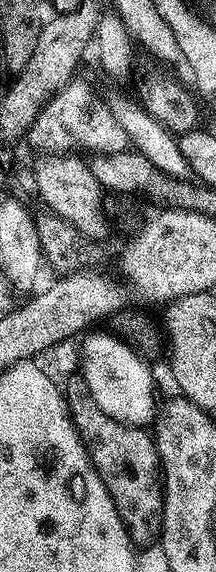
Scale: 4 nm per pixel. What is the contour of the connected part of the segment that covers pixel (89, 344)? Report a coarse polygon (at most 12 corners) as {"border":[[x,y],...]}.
{"border":[[113,332],[87,333],[81,376],[118,422],[156,418],[151,367]]}

